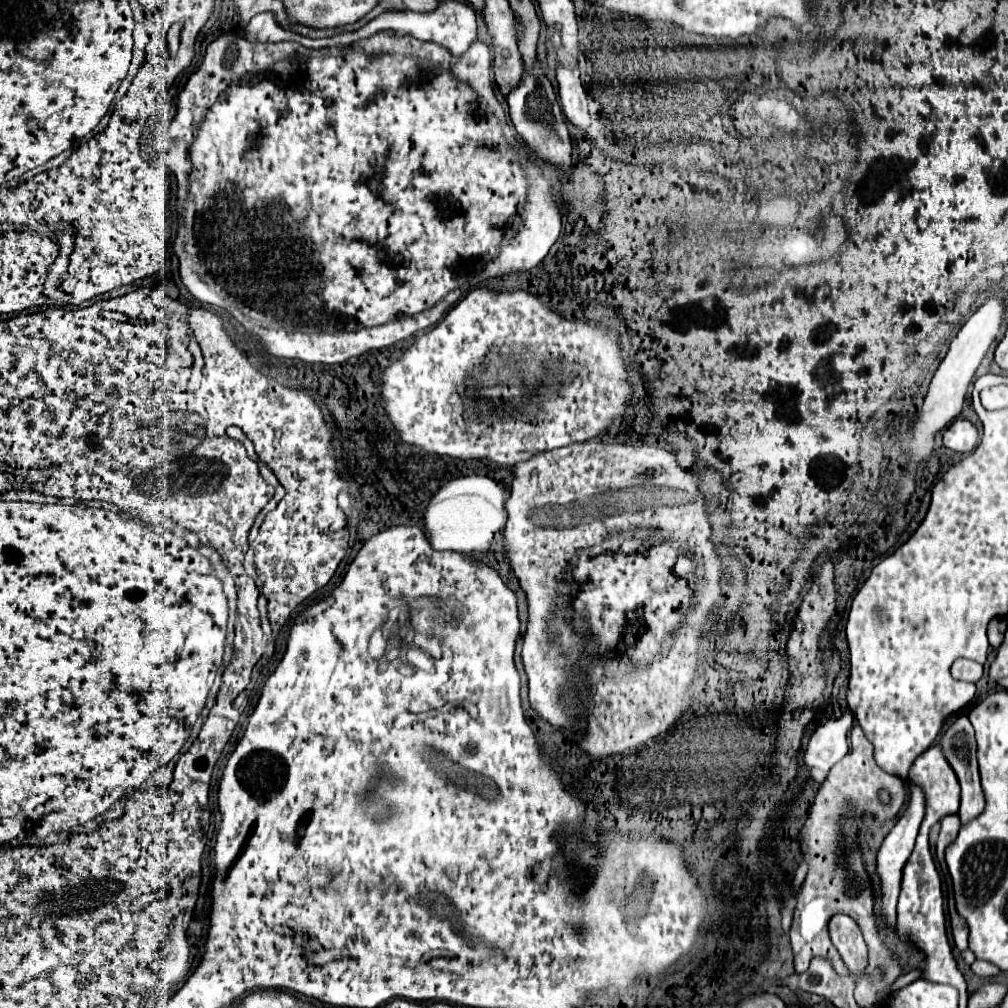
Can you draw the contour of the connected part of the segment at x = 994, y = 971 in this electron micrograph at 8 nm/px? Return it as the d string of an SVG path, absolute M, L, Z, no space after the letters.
M974 961L974 963L970 965L970 969L972 969L972 973L978 975L978 977L996 977L996 975L1000 973L1000 969L998 969L996 965L988 963L988 961Z

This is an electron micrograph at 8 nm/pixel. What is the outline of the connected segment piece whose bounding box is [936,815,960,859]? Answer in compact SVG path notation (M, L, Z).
M948 815L942 819L942 829L940 829L940 837L938 837L938 843L936 843L936 855L938 859L944 857L944 849L948 843L952 843L952 839L956 839L960 831L960 819L958 815Z

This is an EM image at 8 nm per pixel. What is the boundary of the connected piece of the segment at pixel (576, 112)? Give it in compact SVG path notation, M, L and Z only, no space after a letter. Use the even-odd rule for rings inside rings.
M558 65L556 77L560 83L560 91L558 91L560 105L562 105L562 111L568 119L568 123L572 123L574 129L578 129L578 131L586 131L590 125L590 115L588 115L588 107L586 107L586 91L580 83L578 69Z

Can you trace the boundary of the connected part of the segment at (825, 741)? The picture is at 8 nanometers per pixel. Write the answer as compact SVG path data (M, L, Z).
M843 714L840 718L828 719L824 721L810 737L808 747L804 751L804 765L814 769L814 767L824 767L826 771L848 753L848 735L852 727L853 715Z

